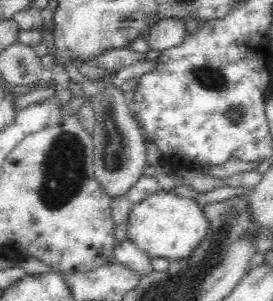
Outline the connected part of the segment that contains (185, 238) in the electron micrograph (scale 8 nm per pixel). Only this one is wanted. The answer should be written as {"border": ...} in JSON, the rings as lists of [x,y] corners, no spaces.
{"border":[[[157,189],[157,192],[131,204],[125,224],[126,238],[133,241],[139,250],[150,257],[167,258],[170,261],[187,258],[187,254],[195,250],[195,246],[203,240],[203,234],[207,232],[207,217],[204,216],[201,207],[199,208],[196,199],[163,189]]]}

